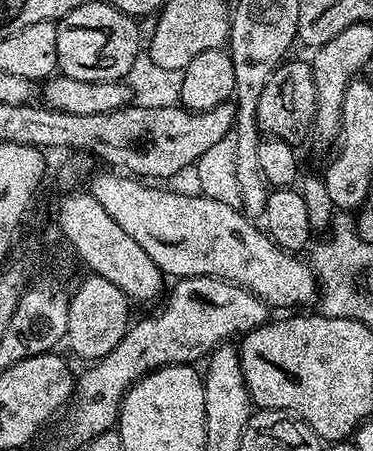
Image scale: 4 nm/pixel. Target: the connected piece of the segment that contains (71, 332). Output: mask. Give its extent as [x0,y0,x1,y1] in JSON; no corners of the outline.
[66,274,130,362]

